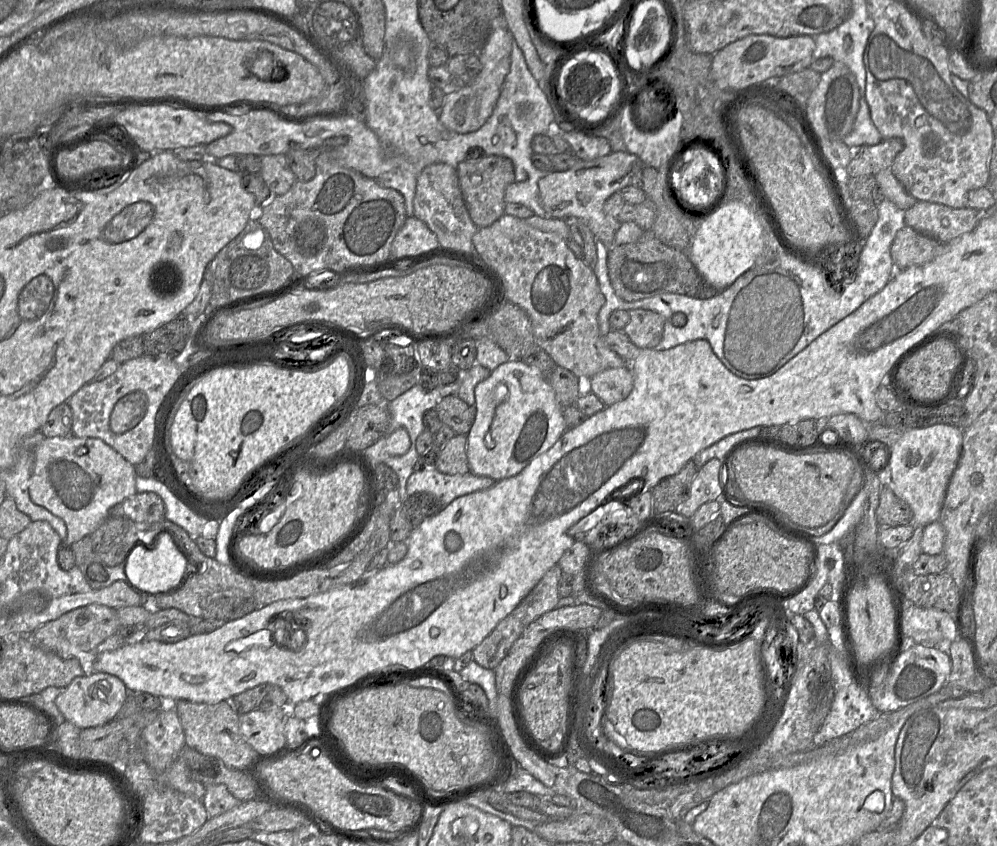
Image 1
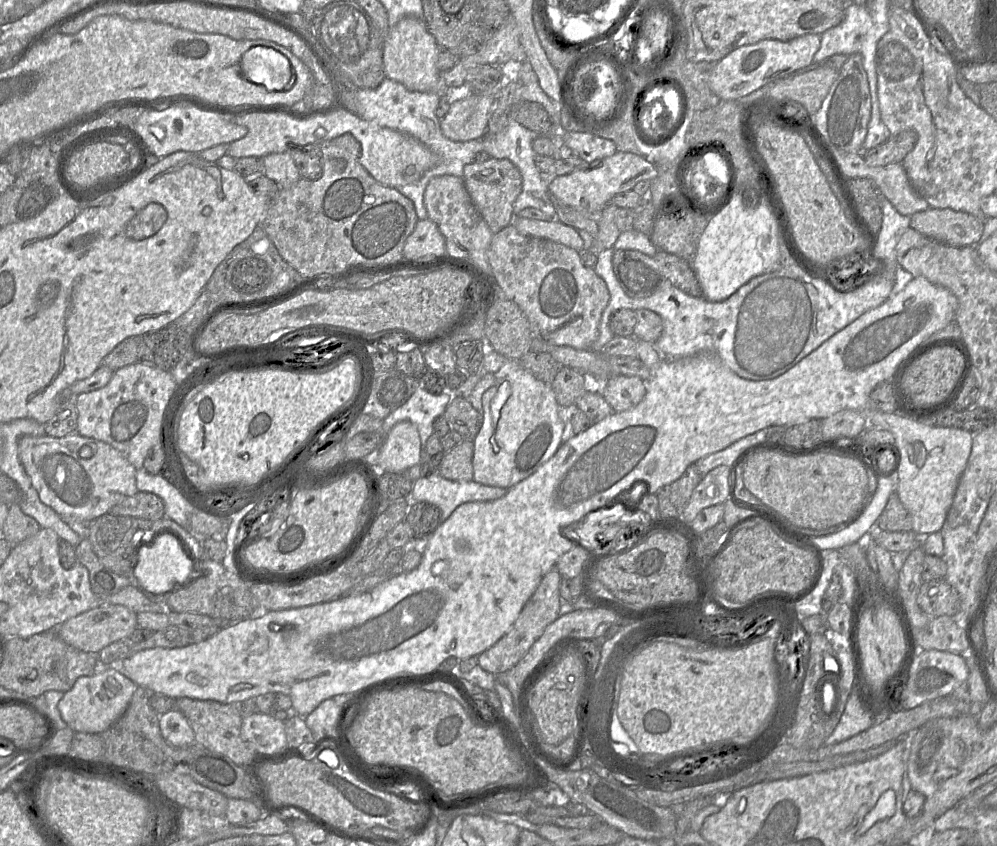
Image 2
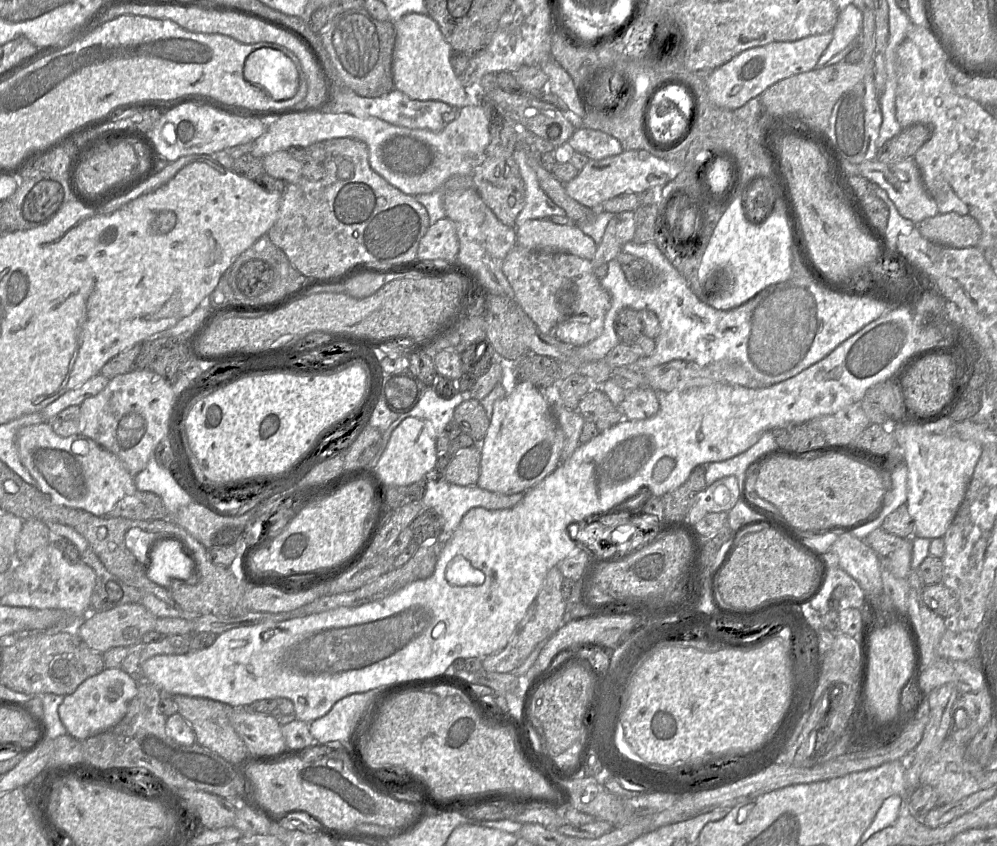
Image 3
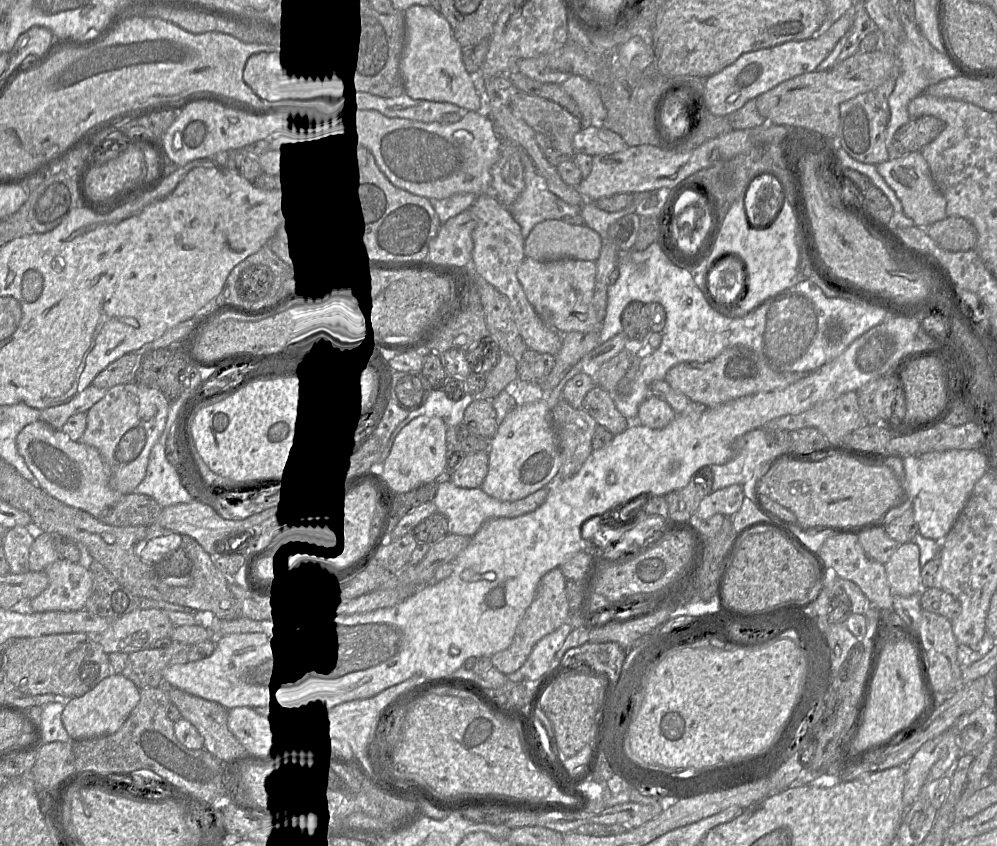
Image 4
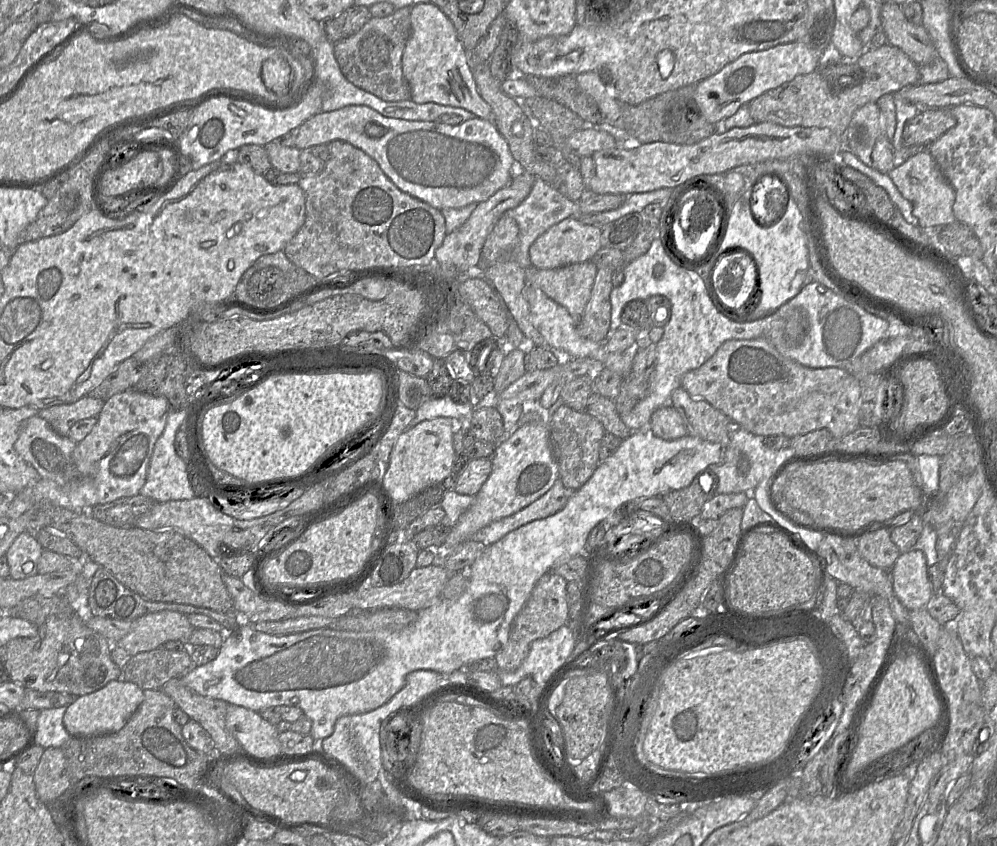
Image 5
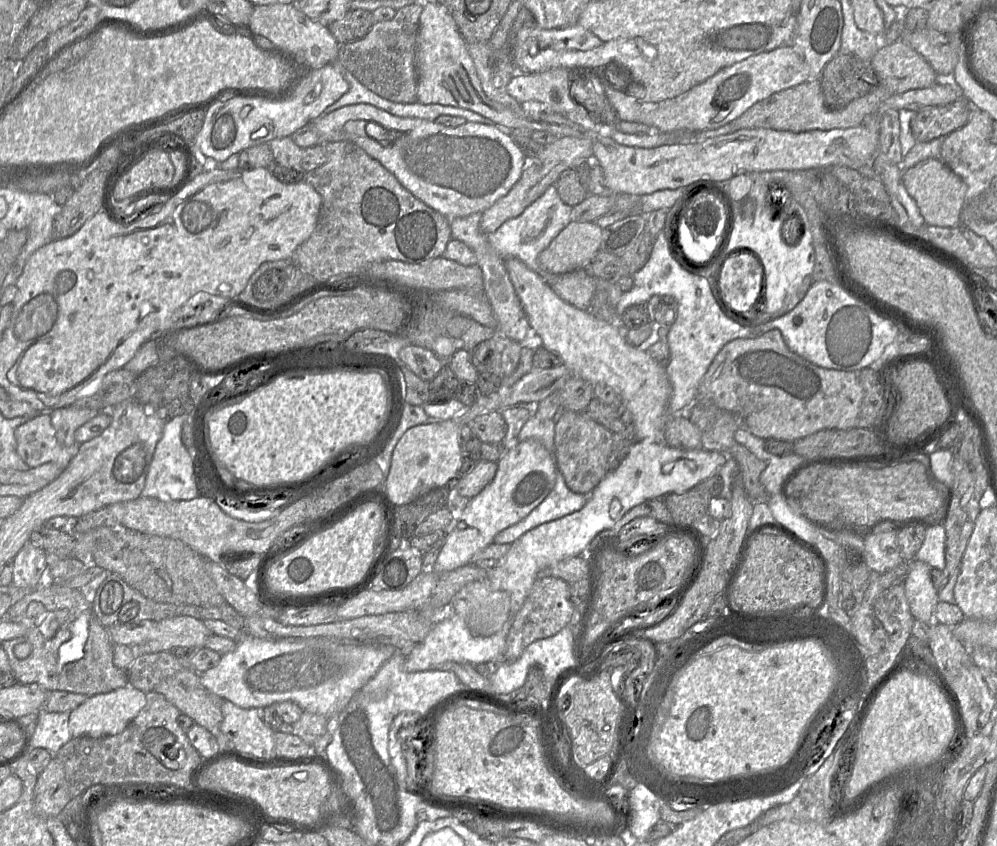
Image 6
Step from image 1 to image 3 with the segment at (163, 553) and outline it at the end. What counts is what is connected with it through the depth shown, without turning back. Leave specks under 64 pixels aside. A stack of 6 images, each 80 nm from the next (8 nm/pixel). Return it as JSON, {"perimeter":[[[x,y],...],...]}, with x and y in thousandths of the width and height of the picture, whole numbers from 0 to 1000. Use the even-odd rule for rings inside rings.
{"perimeter":[[[176,639],[160,641],[150,656],[147,682],[154,689],[170,694],[174,686],[191,683],[192,663]]]}

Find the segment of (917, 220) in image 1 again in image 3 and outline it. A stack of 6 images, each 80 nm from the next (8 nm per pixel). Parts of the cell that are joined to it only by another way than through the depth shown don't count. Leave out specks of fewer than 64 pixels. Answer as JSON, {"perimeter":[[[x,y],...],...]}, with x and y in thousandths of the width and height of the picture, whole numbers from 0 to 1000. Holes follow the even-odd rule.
{"perimeter":[[[958,251],[941,252],[919,265],[929,283],[956,293],[980,291],[984,281],[981,262],[972,254]]]}

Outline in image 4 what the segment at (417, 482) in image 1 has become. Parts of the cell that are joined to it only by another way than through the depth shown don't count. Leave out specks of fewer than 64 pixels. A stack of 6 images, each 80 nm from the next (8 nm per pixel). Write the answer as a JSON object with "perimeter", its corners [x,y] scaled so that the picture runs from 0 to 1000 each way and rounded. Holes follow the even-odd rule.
{"perimeter":[[[559,560],[553,570],[525,590],[515,593],[504,593],[488,585],[482,577],[461,577],[452,569],[439,572],[434,596],[449,616],[449,631],[473,635],[489,615],[498,612],[517,612],[539,602],[548,590],[551,579],[558,576],[564,567]]]}

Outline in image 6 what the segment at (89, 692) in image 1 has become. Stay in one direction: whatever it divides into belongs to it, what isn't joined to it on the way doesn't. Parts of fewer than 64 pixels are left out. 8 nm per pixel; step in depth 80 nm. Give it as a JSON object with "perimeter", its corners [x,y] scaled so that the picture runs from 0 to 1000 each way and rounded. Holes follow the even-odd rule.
{"perimeter":[[[127,810],[108,819],[90,823],[69,843],[69,862],[72,872],[101,872],[122,866],[146,832],[146,819]]]}

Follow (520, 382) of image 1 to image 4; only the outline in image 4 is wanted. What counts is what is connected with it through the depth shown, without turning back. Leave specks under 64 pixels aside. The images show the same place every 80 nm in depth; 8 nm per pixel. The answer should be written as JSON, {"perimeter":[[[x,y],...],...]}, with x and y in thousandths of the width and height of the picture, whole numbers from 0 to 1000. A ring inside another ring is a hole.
{"perimeter":[[[548,468],[547,472],[541,474],[519,479],[507,492],[490,522],[489,540],[489,558],[481,577],[488,585],[501,592],[515,593],[525,590],[554,569],[560,560],[563,538]]]}

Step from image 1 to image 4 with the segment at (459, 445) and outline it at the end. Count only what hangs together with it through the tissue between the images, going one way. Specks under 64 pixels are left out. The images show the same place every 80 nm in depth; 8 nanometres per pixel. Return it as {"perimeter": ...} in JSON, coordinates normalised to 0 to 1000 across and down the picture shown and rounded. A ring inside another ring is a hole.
{"perimeter":[[[489,534],[469,537],[455,556],[451,569],[461,577],[480,577],[488,561],[489,547]]]}

